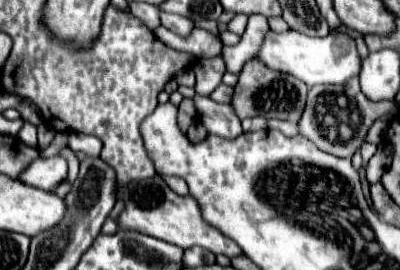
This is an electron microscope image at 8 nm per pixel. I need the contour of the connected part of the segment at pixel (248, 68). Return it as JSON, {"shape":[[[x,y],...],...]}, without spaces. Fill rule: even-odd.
{"shape":[[[254,57],[240,71],[240,79],[234,87],[230,105],[240,119],[266,117],[266,119],[284,119],[284,121],[296,123],[302,115],[302,109],[306,103],[306,93],[308,93],[306,83],[300,83],[300,79],[296,79],[292,75],[272,71],[270,67],[264,67],[264,63],[260,63],[260,59]]]}

